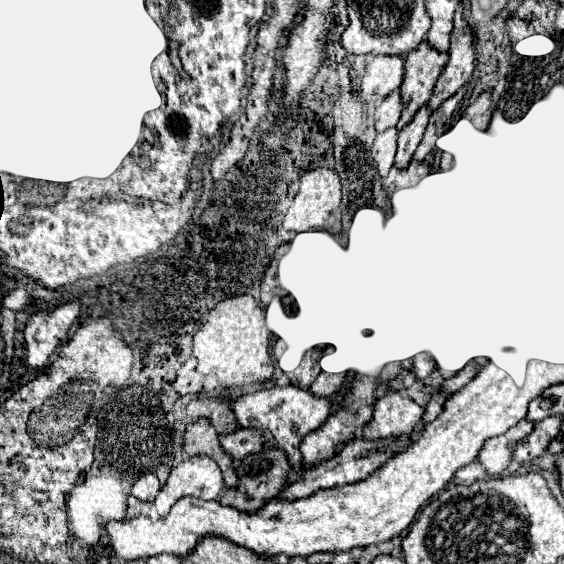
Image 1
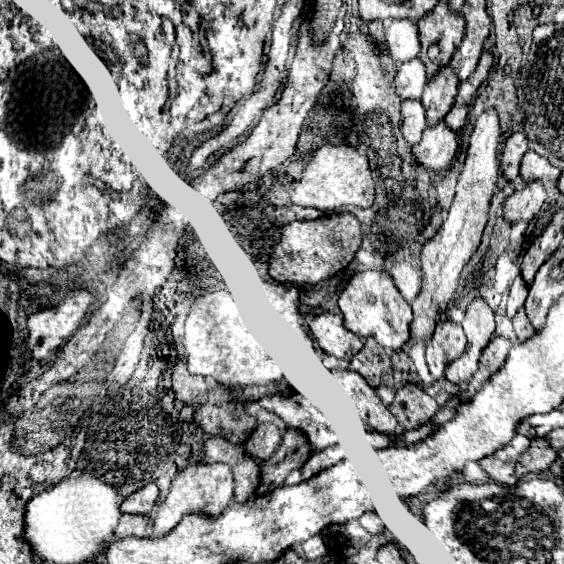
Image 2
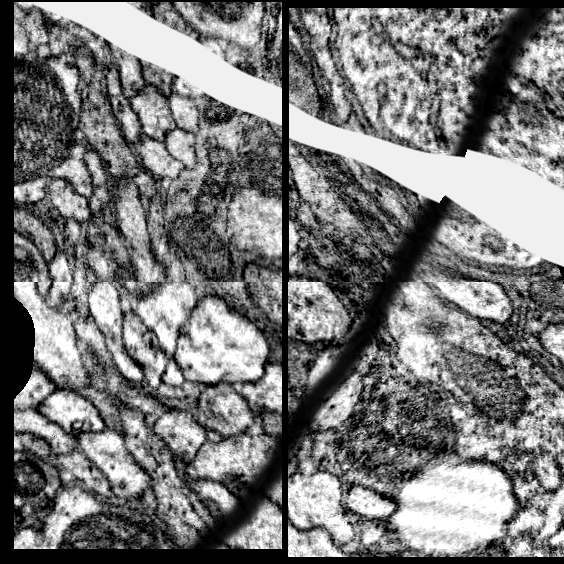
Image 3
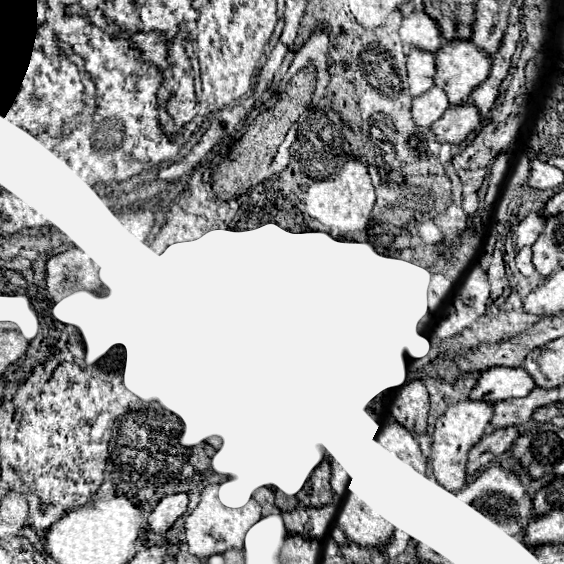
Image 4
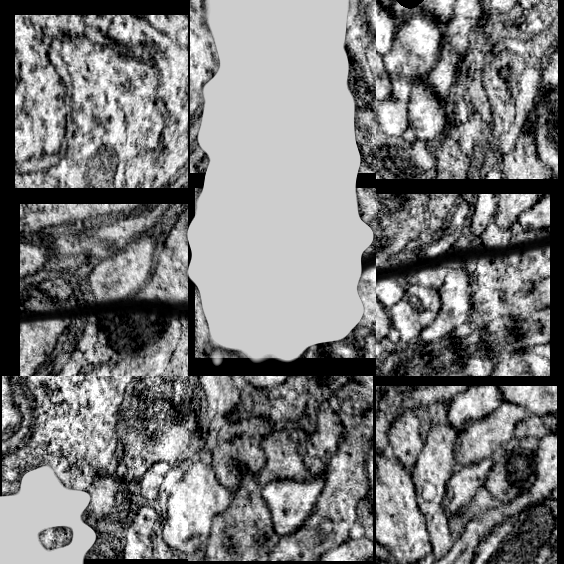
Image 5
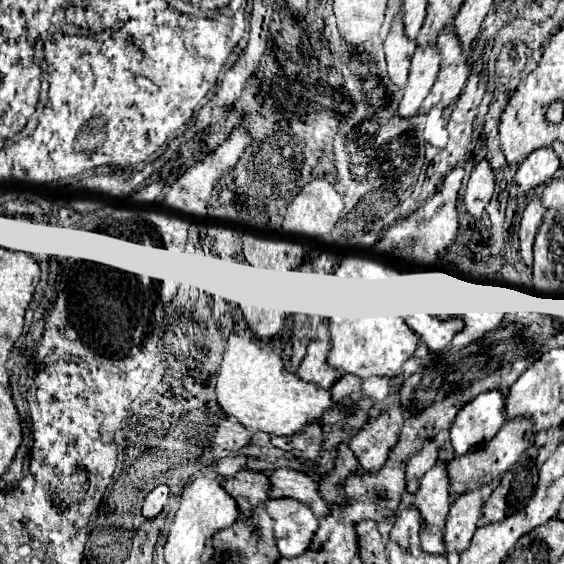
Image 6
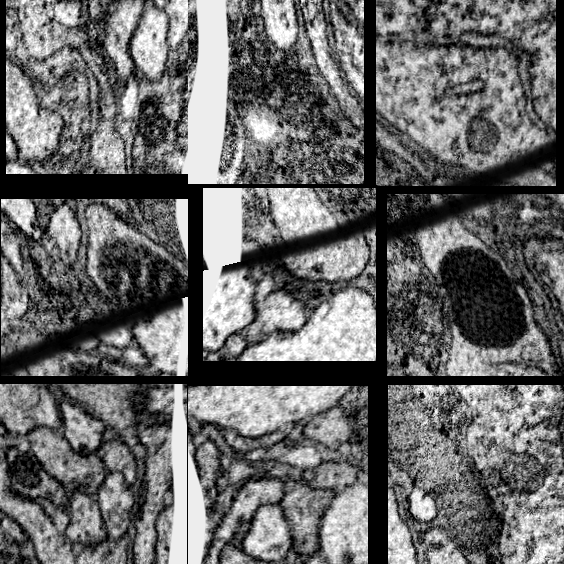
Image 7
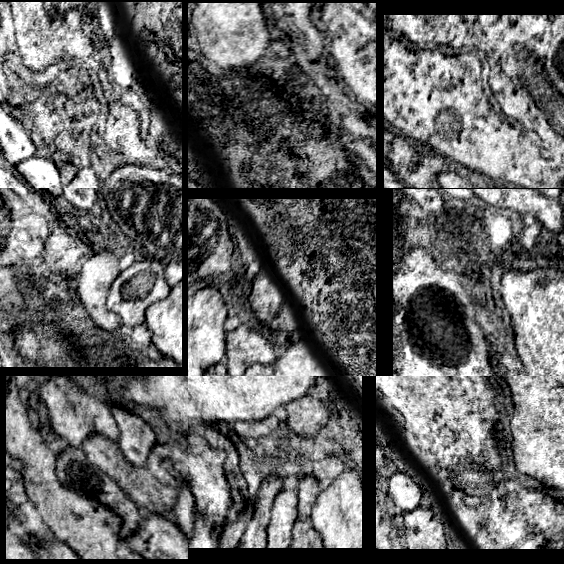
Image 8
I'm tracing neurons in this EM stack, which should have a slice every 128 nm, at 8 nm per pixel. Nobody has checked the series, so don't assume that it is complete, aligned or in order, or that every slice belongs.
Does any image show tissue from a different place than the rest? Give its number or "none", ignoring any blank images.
none

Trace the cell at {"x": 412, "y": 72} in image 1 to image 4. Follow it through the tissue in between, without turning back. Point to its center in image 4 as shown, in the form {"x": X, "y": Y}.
{"x": 452, "y": 7}

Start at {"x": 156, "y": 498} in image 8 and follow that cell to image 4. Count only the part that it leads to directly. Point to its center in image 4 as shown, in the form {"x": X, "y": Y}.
{"x": 512, "y": 413}

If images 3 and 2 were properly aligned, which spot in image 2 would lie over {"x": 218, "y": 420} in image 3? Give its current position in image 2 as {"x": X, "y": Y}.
{"x": 383, "y": 386}

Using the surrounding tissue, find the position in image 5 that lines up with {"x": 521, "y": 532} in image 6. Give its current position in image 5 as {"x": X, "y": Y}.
{"x": 510, "y": 518}

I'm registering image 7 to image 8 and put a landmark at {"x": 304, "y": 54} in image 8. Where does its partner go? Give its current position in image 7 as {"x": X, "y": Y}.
{"x": 323, "y": 59}

